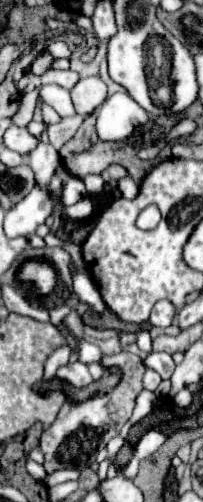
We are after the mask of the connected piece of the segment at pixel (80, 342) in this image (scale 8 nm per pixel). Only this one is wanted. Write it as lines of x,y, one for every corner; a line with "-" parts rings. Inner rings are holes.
74,335
74,341
76,341
76,347
78,347
78,361
82,363
100,363
100,357
102,357
102,351
98,345
94,343
88,343
84,341
82,337
76,337

